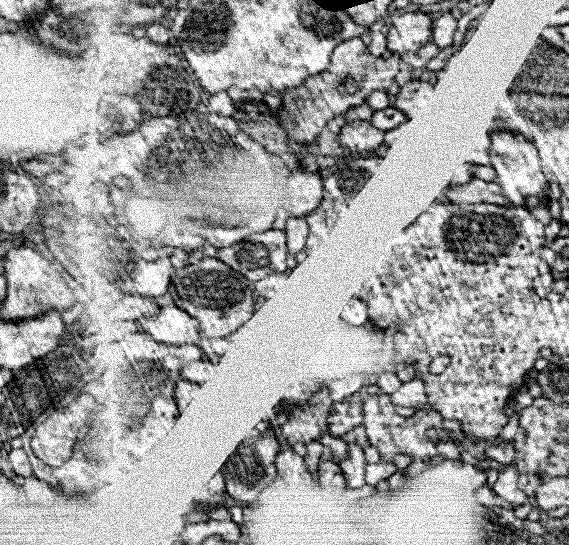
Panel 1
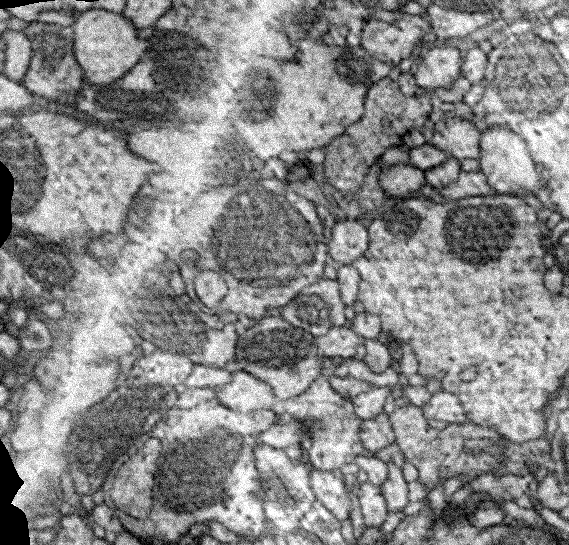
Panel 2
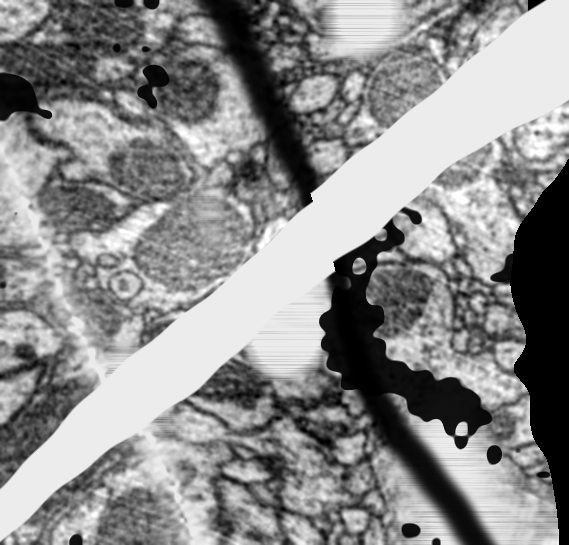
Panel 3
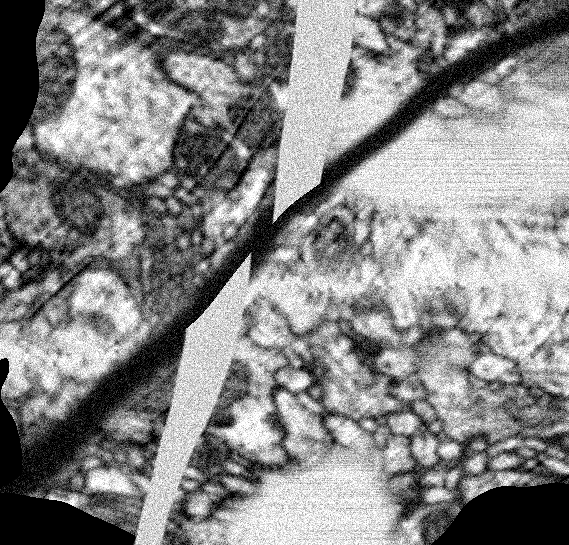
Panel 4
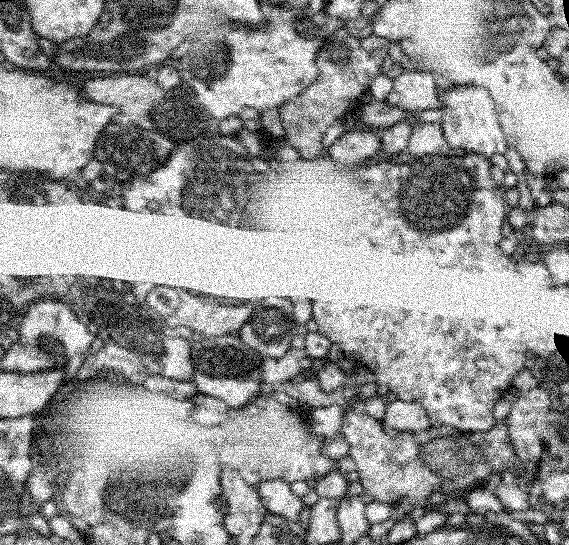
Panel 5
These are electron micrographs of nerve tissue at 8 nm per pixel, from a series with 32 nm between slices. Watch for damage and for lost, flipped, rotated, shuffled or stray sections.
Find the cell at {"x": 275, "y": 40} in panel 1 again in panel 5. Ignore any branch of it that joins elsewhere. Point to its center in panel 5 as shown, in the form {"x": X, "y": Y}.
{"x": 232, "y": 69}

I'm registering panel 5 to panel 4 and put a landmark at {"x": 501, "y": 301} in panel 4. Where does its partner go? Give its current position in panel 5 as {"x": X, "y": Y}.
{"x": 411, "y": 359}

